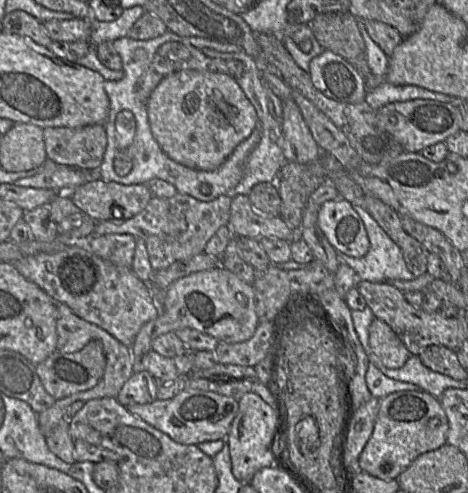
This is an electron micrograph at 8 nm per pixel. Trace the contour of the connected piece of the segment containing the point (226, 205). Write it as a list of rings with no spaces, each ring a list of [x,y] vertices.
[[[177,193],[170,198],[152,197],[147,206],[137,215],[130,219],[113,219],[100,221],[95,224],[93,235],[107,234],[131,234],[144,240],[151,266],[155,271],[167,268],[172,263],[183,260],[204,252],[205,246],[214,233],[224,225],[227,225],[230,217],[232,197],[220,195],[216,199],[203,202],[194,197]]]

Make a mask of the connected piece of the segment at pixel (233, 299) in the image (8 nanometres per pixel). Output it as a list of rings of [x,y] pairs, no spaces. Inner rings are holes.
[[[219,265],[213,269],[191,273],[173,282],[162,297],[162,312],[146,322],[131,346],[133,373],[145,371],[152,342],[160,335],[182,328],[192,328],[216,338],[219,342],[240,343],[255,333],[259,318],[255,310],[252,284]]]

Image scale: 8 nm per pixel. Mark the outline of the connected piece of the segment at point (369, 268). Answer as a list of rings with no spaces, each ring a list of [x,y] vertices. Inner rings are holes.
[[[354,208],[364,222],[370,247],[363,257],[358,258],[337,252],[340,261],[354,269],[360,280],[390,282],[413,279],[415,276],[408,270],[400,247],[365,208]]]

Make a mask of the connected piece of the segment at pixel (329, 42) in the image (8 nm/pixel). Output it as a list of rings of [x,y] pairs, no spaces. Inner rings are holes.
[[[348,12],[319,14],[308,24],[314,38],[325,50],[350,62],[364,77],[371,74],[359,20],[355,16]]]

